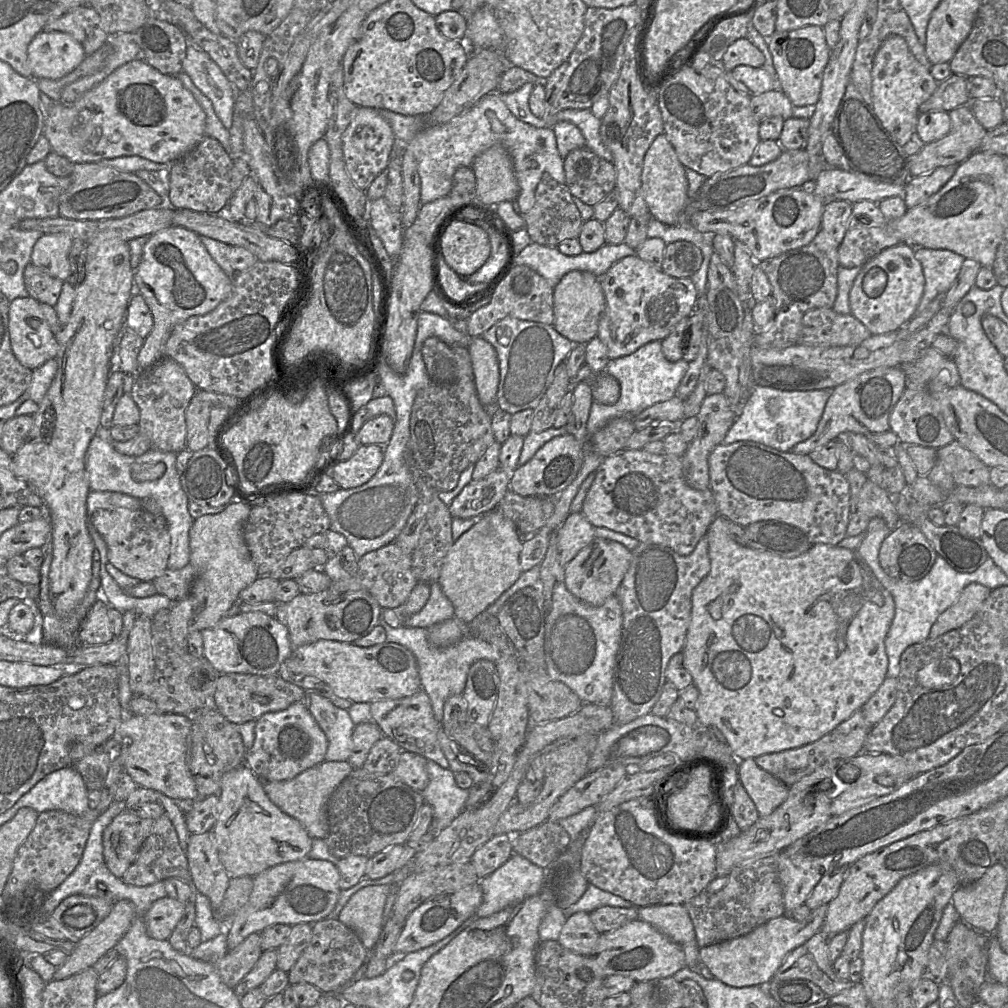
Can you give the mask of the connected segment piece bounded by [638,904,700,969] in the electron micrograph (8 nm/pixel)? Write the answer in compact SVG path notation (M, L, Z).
M683 904L649 905L639 907L638 918L648 922L658 931L681 946L686 967L697 969L700 965L700 947L693 924Z

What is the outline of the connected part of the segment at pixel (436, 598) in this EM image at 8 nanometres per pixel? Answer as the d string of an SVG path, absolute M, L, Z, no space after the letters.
M438 582L430 583L430 596L424 607L417 613L401 620L401 626L429 628L454 617L454 607L444 594Z

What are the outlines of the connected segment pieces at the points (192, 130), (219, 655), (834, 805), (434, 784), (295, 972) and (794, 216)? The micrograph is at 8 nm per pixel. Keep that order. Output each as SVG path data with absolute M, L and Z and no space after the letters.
M136 59L116 69L72 104L56 102L48 111L43 136L52 152L73 164L94 163L123 156L140 156L155 163L175 162L193 150L206 136L206 116L193 94L176 76L161 74Z
M262 612L226 616L215 626L201 631L201 636L204 657L221 674L276 675L292 654L288 628Z
M861 752L857 756L849 758L847 763L855 765L859 768L859 777L850 784L850 788L831 803L832 816L838 816L846 811L867 804L881 796L890 794L900 788L913 776L912 765L905 759L897 756L891 756L884 753L872 754Z
M432 760L427 761L429 782L421 792L432 807L432 827L439 832L447 827L463 810L469 791L457 786L455 773Z
M322 919L312 924L311 939L288 972L289 985L307 982L322 993L336 994L349 985L366 957L367 949L351 928L337 919Z
M808 186L784 188L734 209L695 211L689 216L689 222L700 232L729 234L734 240L741 241L752 258L760 262L809 244L821 229L825 203L826 201L816 196Z

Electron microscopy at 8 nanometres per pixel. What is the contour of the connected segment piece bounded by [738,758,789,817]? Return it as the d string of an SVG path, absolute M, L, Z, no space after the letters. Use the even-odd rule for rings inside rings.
M753 758L738 761L738 777L760 817L770 815L788 797L789 787L760 768Z

